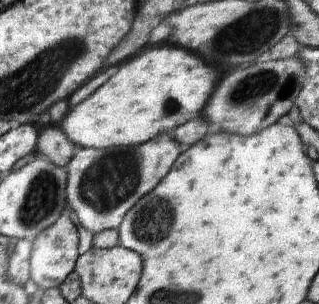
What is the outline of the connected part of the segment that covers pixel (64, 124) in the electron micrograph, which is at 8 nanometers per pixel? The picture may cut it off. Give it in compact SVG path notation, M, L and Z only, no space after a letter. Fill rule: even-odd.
M150 46L148 52L120 63L117 72L89 98L72 107L58 127L76 148L105 150L145 144L201 116L215 90L218 71L182 48Z

